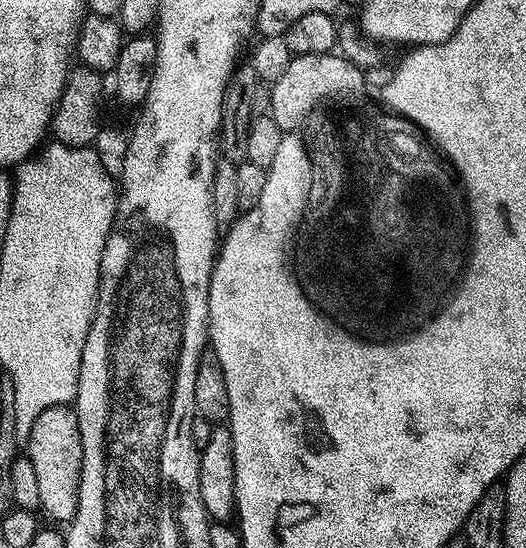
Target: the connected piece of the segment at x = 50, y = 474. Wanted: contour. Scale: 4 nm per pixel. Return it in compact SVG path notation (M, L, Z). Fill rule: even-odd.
M54 405L54 409L46 409L38 421L34 421L34 429L30 429L30 437L26 440L26 458L34 465L34 473L38 480L39 510L49 515L56 525L67 525L78 513L80 500L80 478L82 477L82 433L78 429L78 417L75 406Z

